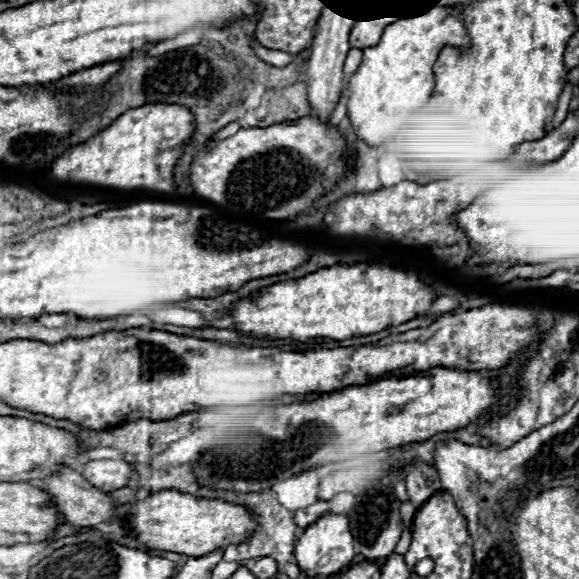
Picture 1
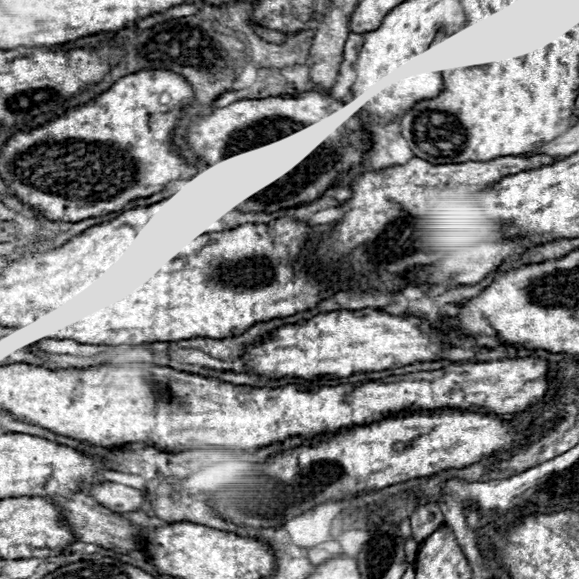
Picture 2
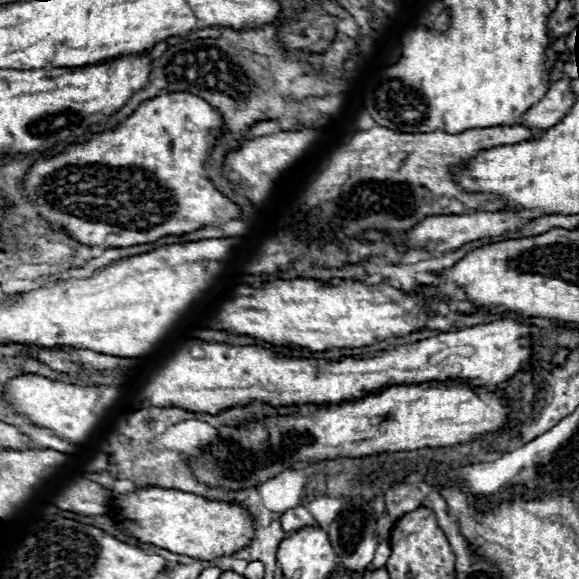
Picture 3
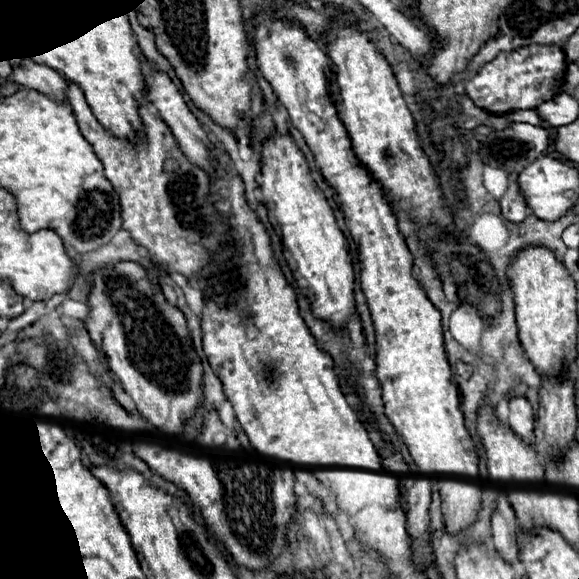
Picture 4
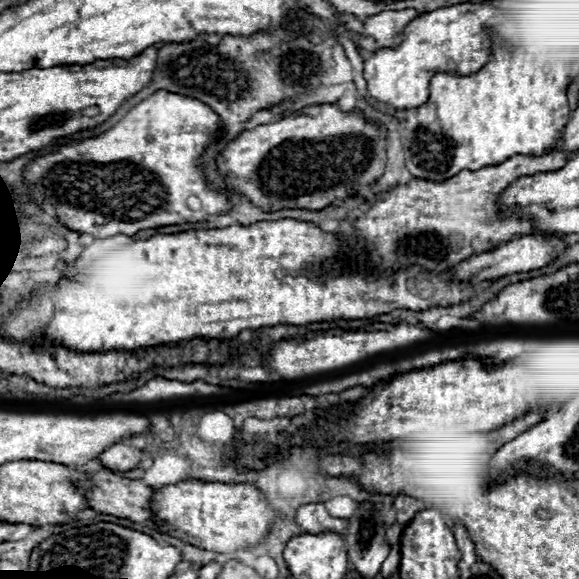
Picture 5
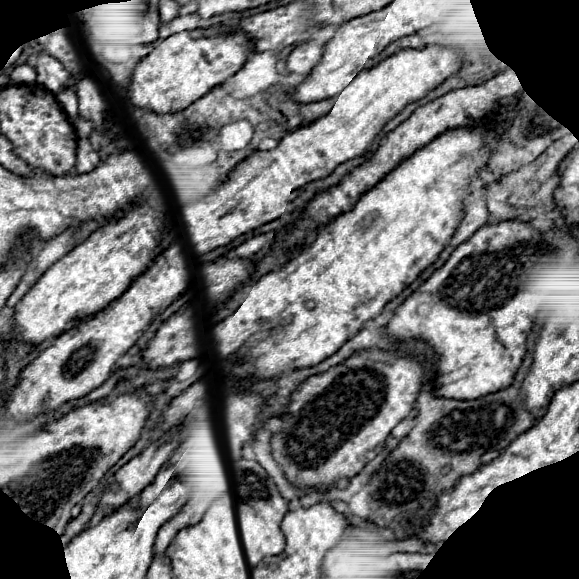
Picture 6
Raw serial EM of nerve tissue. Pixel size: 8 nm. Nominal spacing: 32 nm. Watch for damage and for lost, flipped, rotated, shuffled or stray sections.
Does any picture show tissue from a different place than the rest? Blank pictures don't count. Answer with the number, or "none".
none

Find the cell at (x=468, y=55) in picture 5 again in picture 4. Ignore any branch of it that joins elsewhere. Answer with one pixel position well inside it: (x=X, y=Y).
(x=39, y=266)

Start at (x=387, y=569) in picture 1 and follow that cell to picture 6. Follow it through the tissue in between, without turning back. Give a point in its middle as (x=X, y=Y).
(x=53, y=77)

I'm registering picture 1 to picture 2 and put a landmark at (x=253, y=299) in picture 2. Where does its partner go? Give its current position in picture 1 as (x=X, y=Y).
(x=247, y=257)

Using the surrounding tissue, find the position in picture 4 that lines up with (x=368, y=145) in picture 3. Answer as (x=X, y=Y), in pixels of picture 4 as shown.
(x=142, y=228)

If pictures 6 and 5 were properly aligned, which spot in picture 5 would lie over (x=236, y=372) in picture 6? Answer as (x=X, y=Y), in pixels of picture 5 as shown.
(x=362, y=255)

